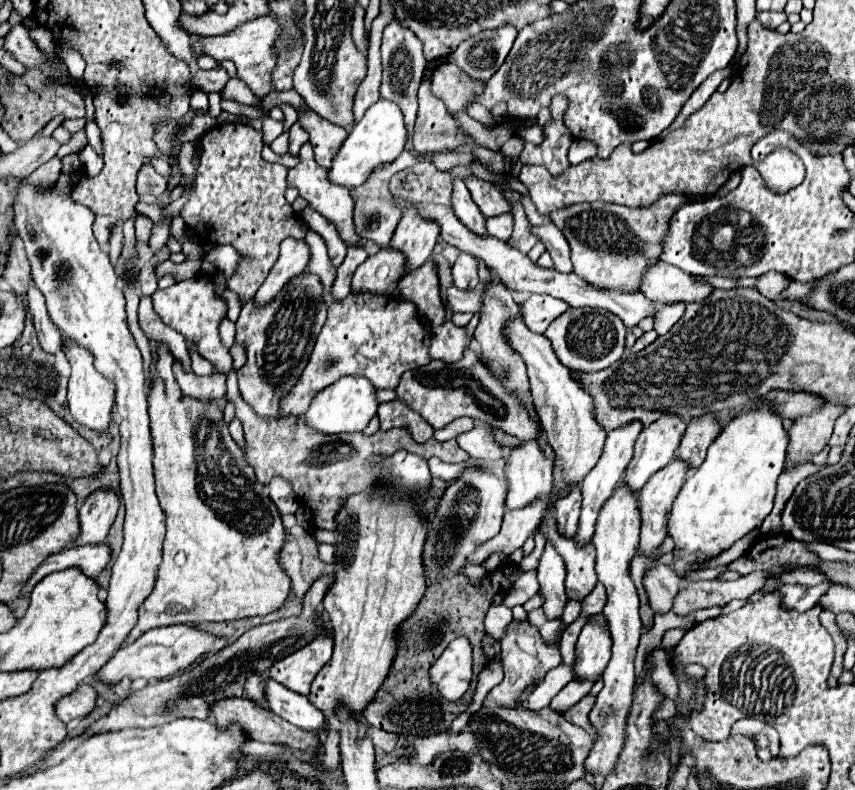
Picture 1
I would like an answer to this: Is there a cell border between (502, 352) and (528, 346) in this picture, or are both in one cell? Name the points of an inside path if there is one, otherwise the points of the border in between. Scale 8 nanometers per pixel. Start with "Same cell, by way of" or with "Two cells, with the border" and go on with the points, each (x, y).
Two cells, with the border (521, 316), (516, 317), (516, 320), (511, 320), (507, 324), (507, 336), (510, 338), (515, 350), (519, 351), (523, 357), (531, 386)

